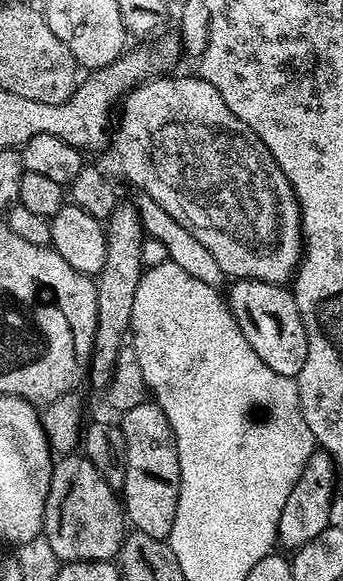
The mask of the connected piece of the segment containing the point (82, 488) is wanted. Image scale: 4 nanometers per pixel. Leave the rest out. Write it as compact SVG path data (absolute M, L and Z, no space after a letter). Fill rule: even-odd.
M65 455L54 464L43 536L61 563L113 561L120 554L127 536L123 501L118 490L107 483L88 457Z

